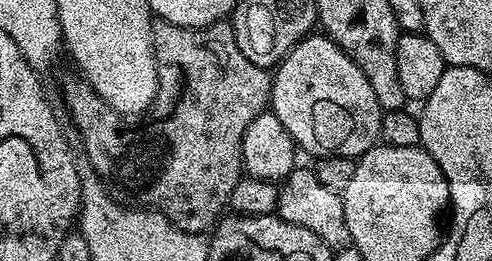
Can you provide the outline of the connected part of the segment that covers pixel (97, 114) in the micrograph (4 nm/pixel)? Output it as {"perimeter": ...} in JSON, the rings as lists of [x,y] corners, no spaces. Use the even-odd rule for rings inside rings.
{"perimeter":[[[227,20],[215,21],[213,25],[207,25],[201,29],[183,29],[169,21],[160,21],[158,25],[158,49],[161,54],[164,53],[168,57],[176,57],[176,65],[184,72],[185,89],[181,93],[180,98],[176,101],[176,107],[172,114],[165,121],[160,121],[153,127],[152,133],[148,129],[124,129],[120,130],[121,114],[115,113],[106,102],[96,94],[79,76],[72,77],[64,85],[64,105],[68,108],[68,113],[72,116],[72,121],[76,124],[76,129],[80,132],[80,141],[84,144],[84,153],[88,156],[88,161],[92,164],[91,172],[99,177],[105,186],[111,187],[125,202],[131,203],[136,207],[151,206],[153,201],[155,212],[161,213],[163,217],[167,217],[173,225],[176,225],[182,231],[187,233],[207,234],[221,220],[222,214],[228,205],[228,196],[230,191],[234,191],[234,183],[238,183],[242,176],[244,164],[242,163],[242,139],[246,135],[246,127],[250,127],[250,123],[254,123],[254,119],[260,113],[265,112],[269,108],[272,99],[272,73],[267,69],[258,67],[254,63],[250,63],[250,59],[244,54],[243,49],[238,47],[236,42],[236,34],[232,32]]]}

